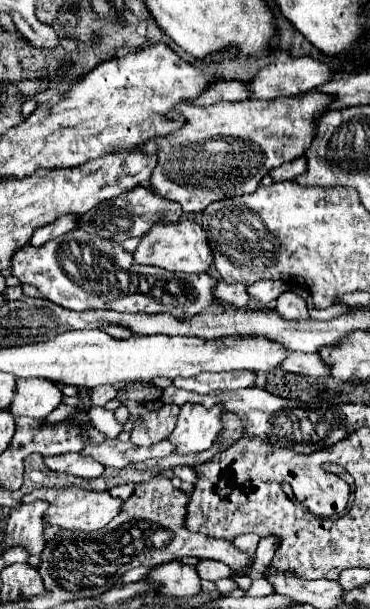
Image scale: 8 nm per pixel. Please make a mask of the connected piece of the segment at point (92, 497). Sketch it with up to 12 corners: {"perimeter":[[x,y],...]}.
{"perimeter":[[39,488],[21,502],[47,500],[45,522],[95,532],[119,512],[109,492]]}

